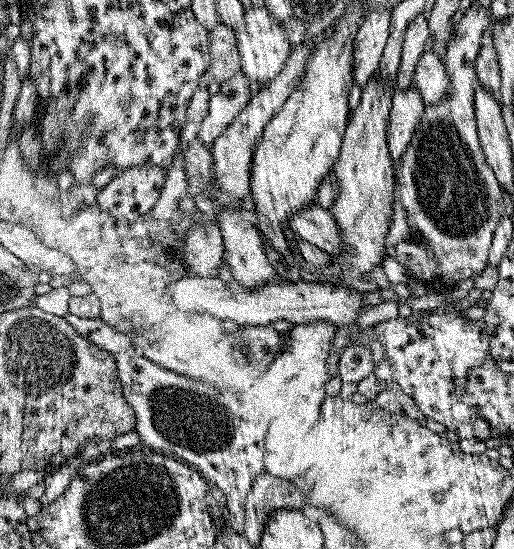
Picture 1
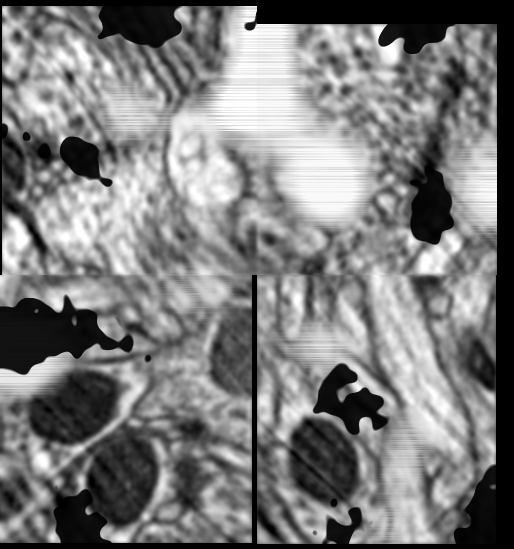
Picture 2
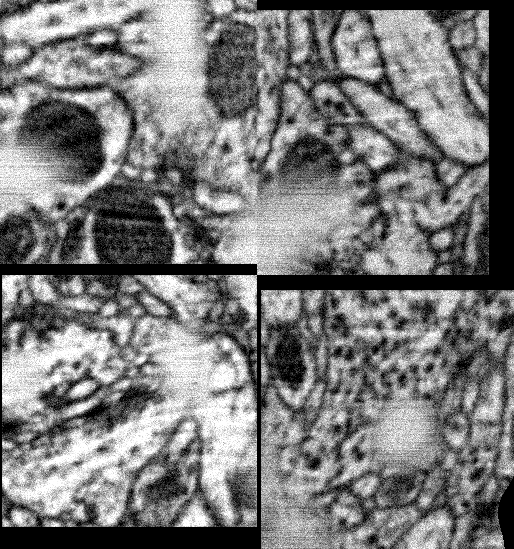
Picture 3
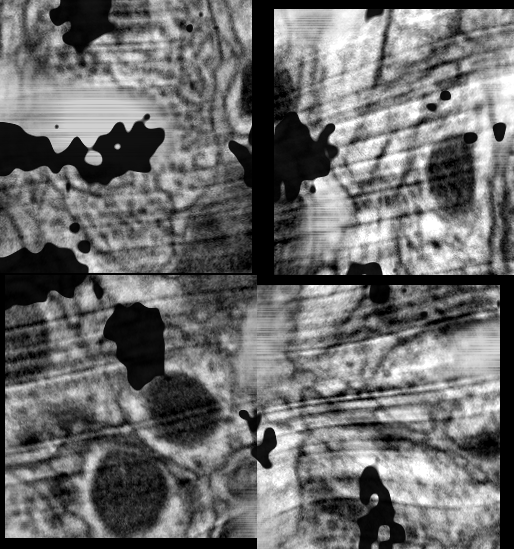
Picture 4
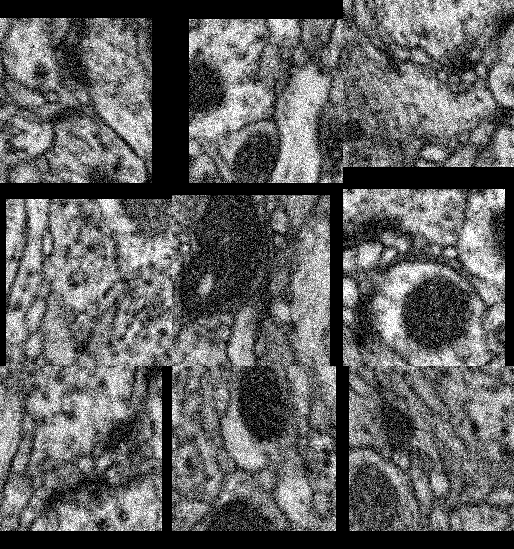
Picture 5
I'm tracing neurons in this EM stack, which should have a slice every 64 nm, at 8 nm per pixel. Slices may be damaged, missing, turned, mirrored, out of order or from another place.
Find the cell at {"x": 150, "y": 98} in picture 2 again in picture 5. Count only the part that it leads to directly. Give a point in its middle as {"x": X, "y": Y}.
{"x": 19, "y": 491}

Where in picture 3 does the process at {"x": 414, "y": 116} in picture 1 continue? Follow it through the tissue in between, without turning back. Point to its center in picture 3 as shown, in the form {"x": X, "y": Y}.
{"x": 376, "y": 152}

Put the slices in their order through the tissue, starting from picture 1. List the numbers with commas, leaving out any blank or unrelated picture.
1, 2, 3, 4, 5

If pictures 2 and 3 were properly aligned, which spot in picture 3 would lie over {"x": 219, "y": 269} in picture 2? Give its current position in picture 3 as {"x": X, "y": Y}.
{"x": 210, "y": 502}

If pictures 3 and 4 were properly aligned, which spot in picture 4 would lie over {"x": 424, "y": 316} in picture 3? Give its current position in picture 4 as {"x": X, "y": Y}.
{"x": 120, "y": 41}

